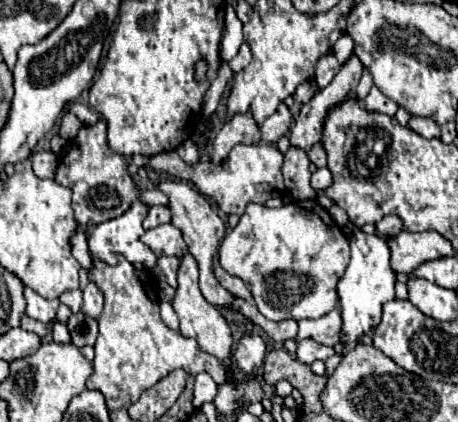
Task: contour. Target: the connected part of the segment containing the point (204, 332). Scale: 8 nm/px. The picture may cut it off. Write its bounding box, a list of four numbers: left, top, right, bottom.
[172,252,232,366]

